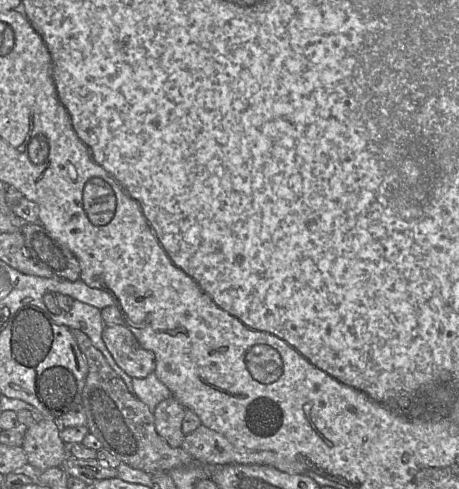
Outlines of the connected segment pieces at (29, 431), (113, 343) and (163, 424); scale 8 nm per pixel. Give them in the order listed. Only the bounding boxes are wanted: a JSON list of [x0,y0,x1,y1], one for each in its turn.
[[22,418,69,471],[102,325,154,378],[153,396,186,447]]

